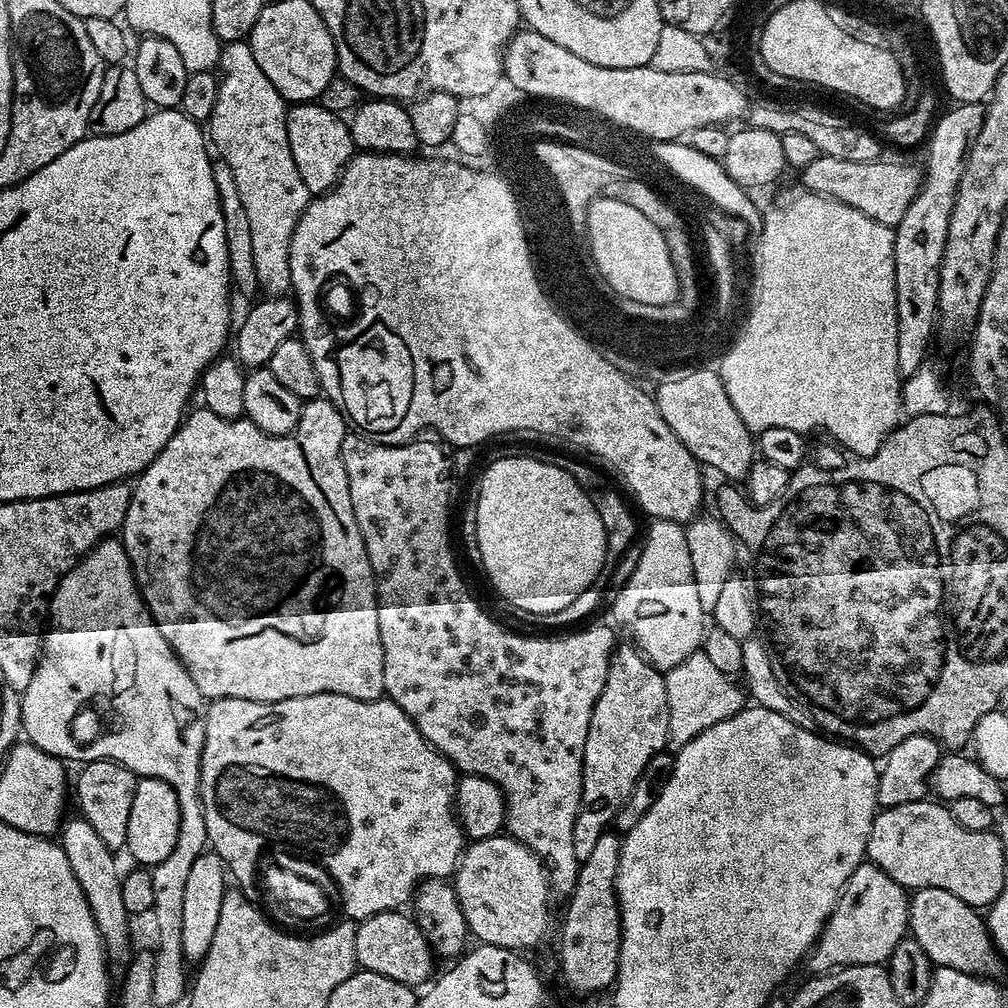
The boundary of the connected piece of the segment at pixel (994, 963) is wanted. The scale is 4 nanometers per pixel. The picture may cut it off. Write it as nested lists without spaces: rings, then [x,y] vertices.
[[[918,888],[908,902],[908,932],[918,942],[926,958],[936,968],[953,968],[971,976],[996,978],[1000,972],[1001,953],[988,934],[985,917],[958,894],[941,888]]]

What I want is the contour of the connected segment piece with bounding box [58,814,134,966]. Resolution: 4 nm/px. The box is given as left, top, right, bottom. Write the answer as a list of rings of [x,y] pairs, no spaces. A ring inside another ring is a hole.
[[[76,814],[74,818],[65,819],[58,832],[58,843],[66,854],[66,862],[70,862],[70,870],[74,870],[74,878],[78,878],[78,886],[82,886],[82,894],[86,896],[86,902],[90,908],[90,914],[94,920],[94,926],[100,935],[100,941],[104,943],[105,957],[113,965],[127,965],[134,955],[132,948],[132,924],[128,921],[128,904],[124,901],[124,888],[120,885],[120,872],[116,869],[116,860],[113,849],[110,849],[98,838],[90,827],[90,822],[86,822],[84,817]]]

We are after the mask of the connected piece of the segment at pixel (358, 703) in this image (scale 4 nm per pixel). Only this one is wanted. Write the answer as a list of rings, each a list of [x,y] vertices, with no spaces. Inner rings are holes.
[[[310,694],[282,702],[250,702],[242,698],[222,698],[207,705],[204,714],[204,745],[200,755],[200,806],[206,820],[206,834],[211,851],[218,853],[224,867],[237,880],[239,891],[252,901],[252,872],[256,872],[256,856],[264,848],[276,852],[276,860],[288,868],[288,856],[296,868],[312,868],[312,860],[320,860],[324,868],[332,868],[332,877],[343,888],[341,906],[343,915],[353,922],[370,918],[374,914],[395,912],[411,901],[416,888],[423,880],[439,880],[455,873],[456,865],[464,854],[466,837],[454,811],[454,797],[458,773],[449,760],[430,747],[406,714],[393,700],[359,700],[342,694]]]

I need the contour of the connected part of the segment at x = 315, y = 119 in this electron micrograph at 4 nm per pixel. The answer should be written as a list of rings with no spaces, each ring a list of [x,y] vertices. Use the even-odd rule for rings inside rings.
[[[296,102],[287,109],[286,134],[290,140],[290,154],[294,158],[294,166],[298,166],[298,174],[302,174],[302,182],[306,182],[309,194],[319,194],[336,186],[340,173],[348,165],[354,155],[352,135],[337,113],[326,110],[318,102]]]

